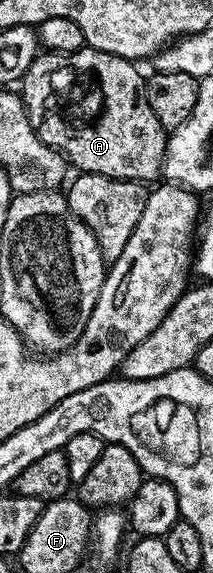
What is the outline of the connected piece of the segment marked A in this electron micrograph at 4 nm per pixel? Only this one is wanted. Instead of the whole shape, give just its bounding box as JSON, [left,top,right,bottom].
[21,46,169,181]

